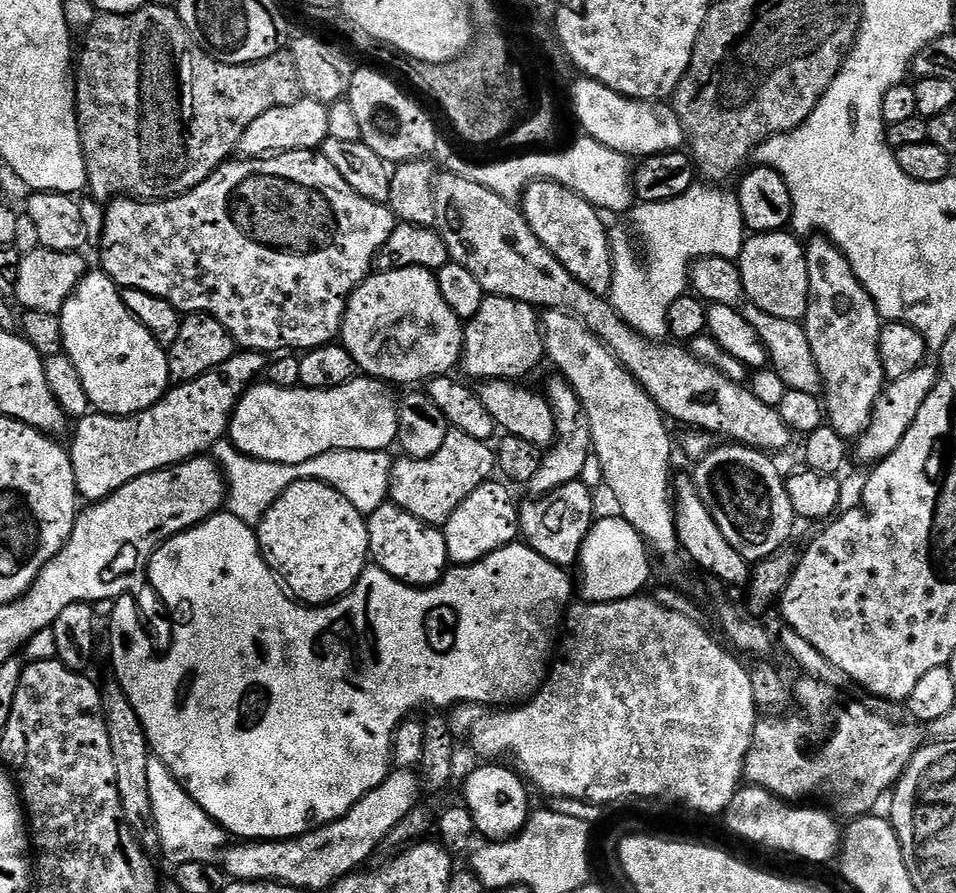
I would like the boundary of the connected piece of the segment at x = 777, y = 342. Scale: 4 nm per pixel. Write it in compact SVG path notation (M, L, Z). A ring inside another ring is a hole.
M713 256L696 261L690 269L690 288L708 304L721 304L730 306L730 310L738 310L742 318L746 318L746 322L754 326L762 346L766 348L771 371L783 382L785 389L802 390L815 396L823 393L822 374L818 374L818 362L814 362L814 350L810 350L810 338L806 338L803 323L799 320L774 318L774 314L764 312L757 304L751 303L744 289L737 261Z

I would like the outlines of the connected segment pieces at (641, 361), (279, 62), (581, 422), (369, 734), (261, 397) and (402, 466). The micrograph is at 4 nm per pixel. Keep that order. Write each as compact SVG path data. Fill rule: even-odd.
M444 174L436 181L436 223L440 236L448 247L448 259L453 264L466 266L474 278L490 296L501 296L507 300L517 300L523 304L531 304L537 310L555 310L570 312L582 320L586 327L605 344L618 358L618 362L638 383L650 394L650 398L659 406L669 421L677 420L686 424L689 429L711 433L716 438L721 436L729 441L743 444L745 448L758 448L767 454L777 454L794 440L794 434L782 422L779 408L771 408L762 398L752 393L751 387L741 386L737 381L702 362L693 356L687 347L677 346L672 342L650 342L645 336L634 331L632 327L614 310L611 299L595 296L530 230L523 211L513 201L494 194L494 190L486 190L486 186L478 186L478 182L470 182L461 176Z
M149 3L147 6L139 8L136 12L128 12L126 16L113 16L111 14L100 14L95 18L96 21L88 28L88 37L84 40L84 49L79 49L78 63L74 68L74 91L76 93L76 121L80 131L80 141L82 142L82 154L86 162L88 171L87 191L91 193L97 201L108 202L113 198L131 198L134 200L169 200L175 196L181 196L183 192L189 192L194 186L198 186L205 180L213 170L220 167L237 151L242 134L246 134L246 126L254 122L261 114L266 114L266 110L274 110L282 106L294 106L302 98L302 89L298 70L294 64L291 51L281 50L275 52L270 58L259 60L253 64L227 64L217 60L211 52L207 51L199 39L182 22L179 11L175 7L163 8L160 4ZM184 86L192 94L202 94L202 114L198 112L198 122L200 122L200 144L192 148L192 126L182 124L180 112L186 112L184 102ZM190 150L194 150L194 164L196 166L196 176L186 176L188 174L188 158Z
M556 374L553 377L546 389L546 395L554 414L558 439L545 451L542 470L538 470L538 474L534 474L532 481L526 485L527 491L532 491L529 493L533 497L549 496L554 490L578 480L582 474L582 466L586 466L586 458L592 452L592 435L584 418L584 407L580 404L578 394L563 376Z
M221 510L195 528L188 528L164 541L148 562L146 577L172 615L172 645L161 660L152 656L152 640L140 625L140 608L136 605L135 595L120 596L115 600L110 619L112 668L116 671L113 672L114 678L122 686L126 698L130 698L130 706L134 706L146 730L149 749L172 771L172 777L187 790L190 798L194 798L194 802L198 802L198 806L202 806L202 810L206 810L208 817L216 821L225 833L232 835L233 832L236 835L233 837L244 842L293 840L295 836L309 831L311 824L319 826L342 818L342 814L349 812L387 778L394 768L392 737L396 735L396 727L401 720L419 713L416 711L423 704L429 704L432 710L448 710L458 704L516 706L531 700L548 678L558 648L558 637L574 600L574 580L568 575L565 569L542 558L542 554L527 544L517 542L494 550L476 564L449 567L443 578L431 586L404 584L386 574L386 570L368 566L356 577L350 591L339 600L323 606L305 606L289 595L260 553L257 529L242 522L242 518L234 518L231 512Z
M363 374L330 390L279 388L267 382L257 382L236 403L227 435L232 445L242 454L253 456L256 460L279 464L310 462L310 458L318 458L327 452L337 453L342 450L383 452L396 444L398 434L398 400L397 397L392 397L391 391L393 392L393 389L385 381L374 380L371 376Z
M449 431L446 442L442 442L442 450L430 458L410 458L401 455L393 463L390 474L391 503L406 510L423 524L443 526L450 514L478 490L478 486L489 483L493 479L492 472L497 471L496 454L491 443L470 438L470 434Z

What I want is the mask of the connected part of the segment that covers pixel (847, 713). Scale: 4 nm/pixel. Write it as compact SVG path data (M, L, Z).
M800 678L796 686L794 684L794 700L798 706L800 703L800 708L804 711L804 716L787 714L780 719L761 719L759 723L757 723L754 734L752 735L750 748L744 759L744 772L742 775L743 779L747 781L751 787L765 788L771 796L778 796L785 802L819 802L821 805L829 804L829 806L824 806L831 809L833 813L841 812L842 815L848 816L847 818L867 816L870 813L871 807L874 806L874 802L877 801L878 794L882 794L883 791L895 789L896 783L900 781L900 777L903 776L904 771L907 770L909 762L914 758L914 754L922 747L926 740L926 737L924 737L925 729L921 727L919 723L896 723L894 721L887 721L886 718L879 717L878 714L872 713L866 709L864 705L853 700L851 695L845 694L834 686L826 685L825 682L813 678Z

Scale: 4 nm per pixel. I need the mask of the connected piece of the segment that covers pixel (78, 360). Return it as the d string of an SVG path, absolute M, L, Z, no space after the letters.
M92 270L85 274L58 315L62 322L63 355L74 362L78 378L82 378L82 386L86 386L86 394L97 413L105 416L136 416L164 397L170 387L168 353L149 334L146 326L142 326L126 310L120 297L120 288L106 273Z

